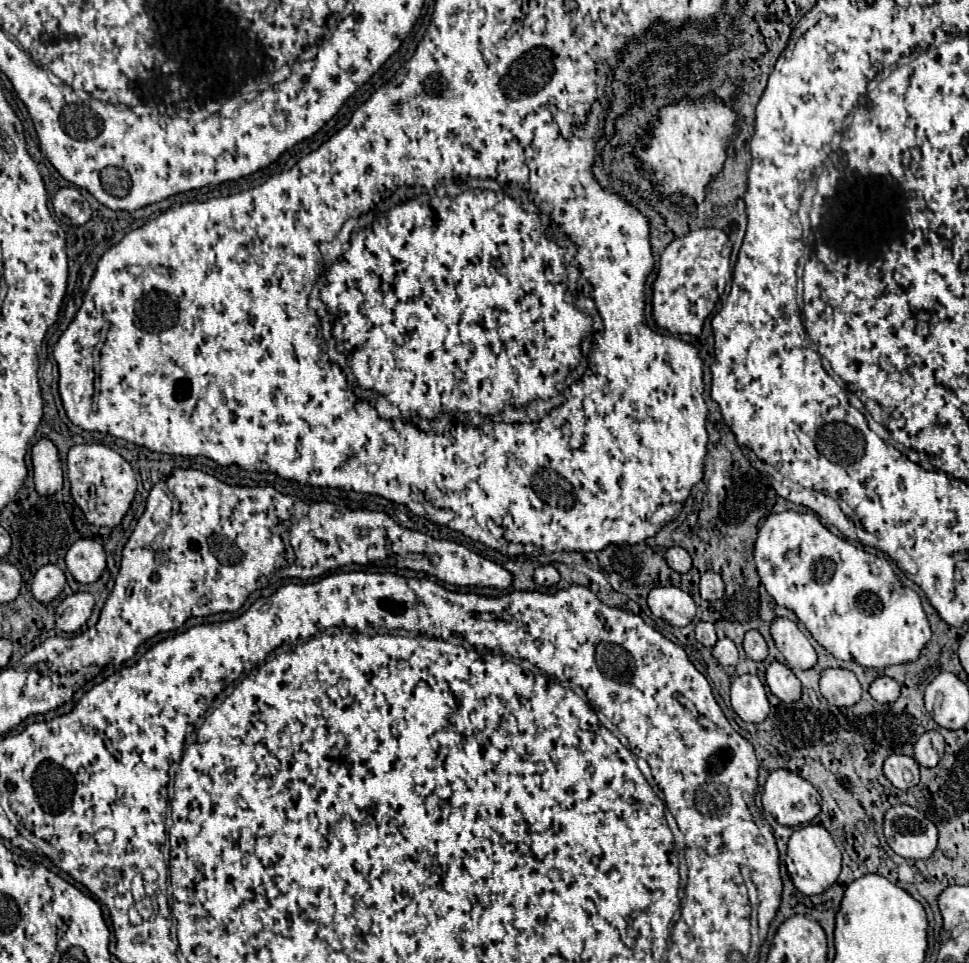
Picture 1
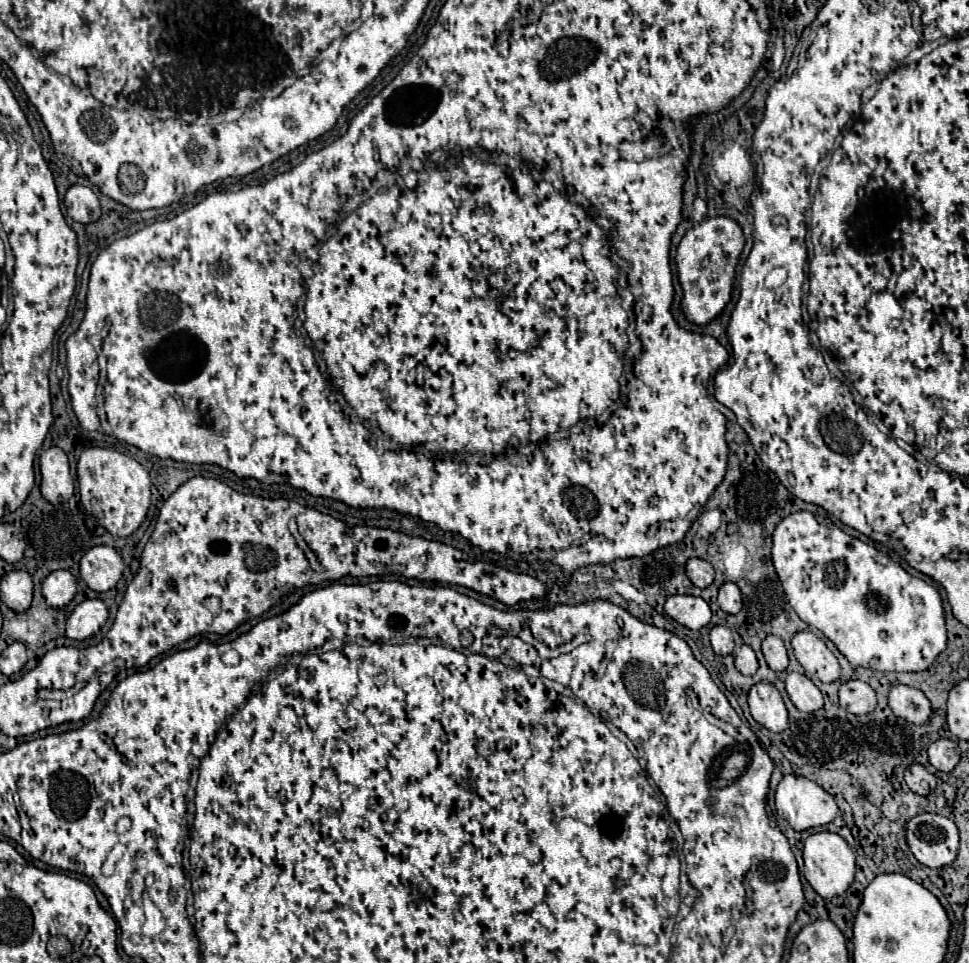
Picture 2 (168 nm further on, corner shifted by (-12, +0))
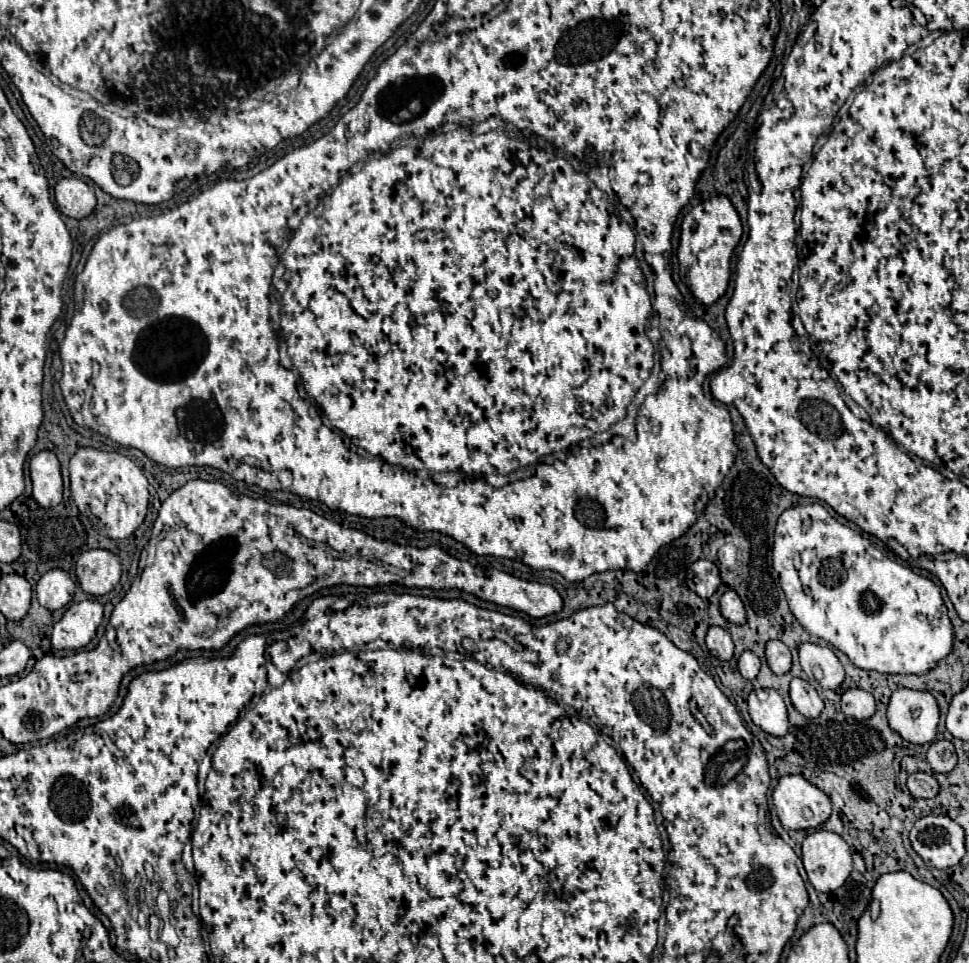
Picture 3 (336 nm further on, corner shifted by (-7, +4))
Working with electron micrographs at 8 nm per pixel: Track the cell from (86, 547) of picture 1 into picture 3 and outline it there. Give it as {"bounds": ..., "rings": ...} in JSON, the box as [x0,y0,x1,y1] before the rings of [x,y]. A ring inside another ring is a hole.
{"bounds":[75,548,121,596],"rings":[[[101,548],[83,552],[77,558],[75,570],[77,570],[79,586],[93,596],[107,594],[121,578],[119,556]]]}

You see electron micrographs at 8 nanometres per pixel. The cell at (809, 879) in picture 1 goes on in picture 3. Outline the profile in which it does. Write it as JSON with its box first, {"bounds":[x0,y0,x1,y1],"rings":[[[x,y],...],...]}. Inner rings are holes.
{"bounds":[801,830,853,892],"rings":[[[817,830],[805,838],[801,860],[817,892],[841,888],[853,870],[851,848],[839,834],[827,830]]]}

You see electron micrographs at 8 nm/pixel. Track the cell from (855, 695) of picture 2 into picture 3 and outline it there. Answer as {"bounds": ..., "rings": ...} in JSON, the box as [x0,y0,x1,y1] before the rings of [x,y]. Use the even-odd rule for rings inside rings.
{"bounds":[841,688,875,720],"rings":[[[847,688],[841,696],[841,712],[857,720],[867,720],[875,714],[875,698],[863,688]]]}

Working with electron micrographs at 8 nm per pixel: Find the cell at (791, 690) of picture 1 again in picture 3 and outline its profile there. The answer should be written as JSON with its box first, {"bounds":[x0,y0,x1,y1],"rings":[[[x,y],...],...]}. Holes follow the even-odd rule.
{"bounds":[789,678,823,718],"rings":[[[793,678],[791,680],[791,688],[789,688],[789,696],[791,702],[795,706],[797,712],[801,712],[807,718],[815,718],[819,716],[819,712],[823,710],[823,700],[817,694],[817,690],[803,678]]]}

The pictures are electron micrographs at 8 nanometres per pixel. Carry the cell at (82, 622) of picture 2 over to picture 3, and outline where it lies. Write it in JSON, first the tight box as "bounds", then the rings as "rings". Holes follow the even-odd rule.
{"bounds":[53,600,103,650],"rings":[[[83,600],[73,604],[63,618],[53,626],[53,650],[79,650],[91,642],[103,620],[103,604],[97,600]]]}

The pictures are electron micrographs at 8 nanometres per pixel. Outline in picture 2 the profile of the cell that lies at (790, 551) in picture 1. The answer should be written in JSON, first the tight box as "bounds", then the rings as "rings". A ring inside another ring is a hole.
{"bounds":[772,511,946,672],"rings":[[[799,511],[786,516],[774,530],[774,544],[772,544],[772,562],[774,562],[774,568],[778,572],[778,578],[784,586],[784,592],[786,592],[786,598],[788,602],[792,604],[794,612],[808,624],[808,626],[814,626],[816,630],[820,630],[828,640],[834,642],[834,646],[840,650],[840,654],[844,654],[848,658],[850,664],[854,666],[864,666],[864,668],[872,668],[872,670],[882,670],[882,672],[922,672],[926,670],[938,654],[942,654],[946,650],[946,622],[944,622],[944,608],[942,608],[942,596],[940,592],[926,584],[924,580],[916,578],[916,576],[910,576],[900,564],[896,564],[894,560],[888,558],[886,554],[878,551],[874,545],[866,544],[850,534],[846,534],[844,530],[840,530],[836,524],[832,524],[831,520],[827,518],[827,524],[823,523],[821,517],[812,514],[809,511]]]}

